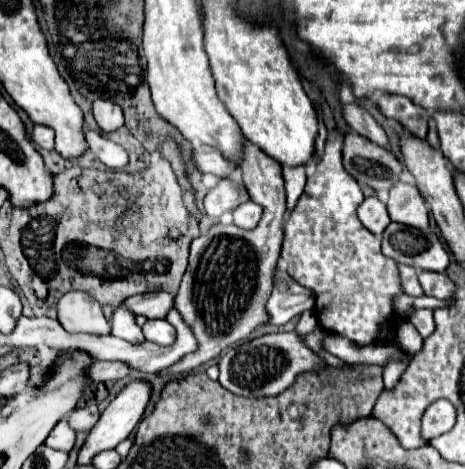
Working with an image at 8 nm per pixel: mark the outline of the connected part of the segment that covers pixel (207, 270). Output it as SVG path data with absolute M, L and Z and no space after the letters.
M244 139L244 161L240 169L252 201L264 207L264 215L254 229L214 225L208 233L192 241L188 271L176 295L176 309L192 327L198 339L198 351L186 355L180 363L162 373L186 373L216 359L226 347L246 341L254 329L268 319L264 305L272 291L272 277L282 249L282 222L287 210L282 167L260 151L260 147Z

